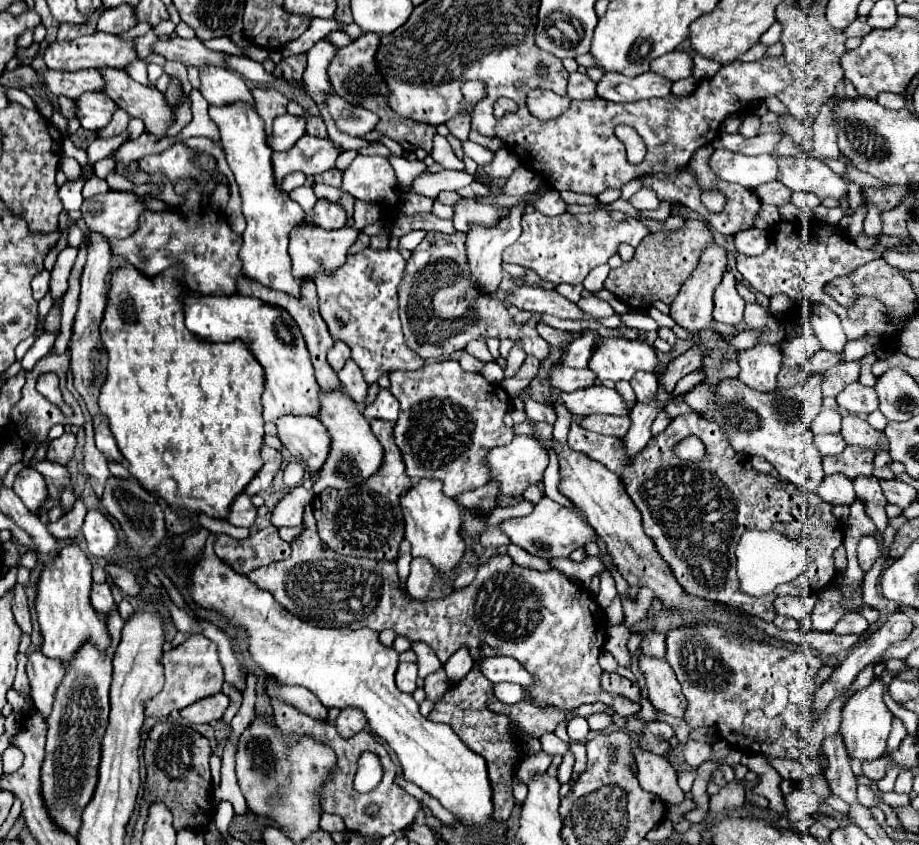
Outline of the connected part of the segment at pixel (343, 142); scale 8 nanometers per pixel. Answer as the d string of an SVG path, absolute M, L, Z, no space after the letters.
M315 102L317 104L317 108L319 108L319 114L321 114L321 118L323 118L323 122L325 122L325 126L327 126L327 131L329 138L342 147L343 150L358 150L362 147L367 147L370 145L376 145L375 141L367 141L358 137L351 137L348 134L342 133L339 131L339 128L335 126L335 122L333 122L333 118L331 118L331 114L327 114L327 108L323 106L323 102Z

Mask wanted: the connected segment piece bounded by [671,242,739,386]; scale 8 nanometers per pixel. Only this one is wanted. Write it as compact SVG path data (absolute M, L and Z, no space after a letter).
M711 242L711 246L707 246L703 250L703 254L699 256L699 266L691 274L691 278L685 282L685 286L679 290L679 296L675 298L675 302L671 304L671 316L675 318L675 322L685 332L691 334L693 344L697 344L705 350L701 370L705 372L703 382L707 382L711 386L715 386L715 382L723 382L727 378L737 378L739 376L739 362L737 362L739 350L733 348L731 342L725 340L721 336L721 332L717 332L713 328L713 318L711 318L713 292L715 292L715 286L719 284L719 278L723 278L723 270L727 270L727 252L725 252L723 246Z

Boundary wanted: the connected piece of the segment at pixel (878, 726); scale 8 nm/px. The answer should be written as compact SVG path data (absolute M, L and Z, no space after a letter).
M873 680L873 684L869 688L859 690L849 698L849 702L845 704L843 714L841 714L839 734L843 736L849 756L859 762L865 762L865 760L871 762L871 760L877 760L887 754L887 736L891 732L891 712L881 698L883 688L885 688L883 682Z

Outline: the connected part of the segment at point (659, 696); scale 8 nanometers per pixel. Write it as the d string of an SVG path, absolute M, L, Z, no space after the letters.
M645 654L639 656L637 664L645 676L647 696L655 706L655 710L683 718L687 700L681 694L679 680L675 678L671 666L663 658L653 658Z

